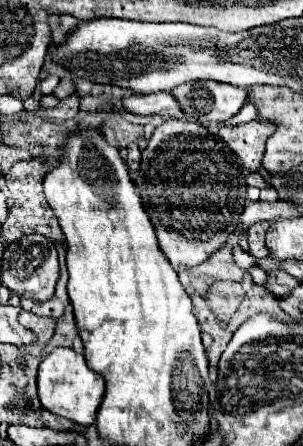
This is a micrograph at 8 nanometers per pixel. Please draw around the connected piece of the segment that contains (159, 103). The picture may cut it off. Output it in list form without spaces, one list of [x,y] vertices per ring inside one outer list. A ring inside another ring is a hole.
[[[169,92],[131,94],[131,96],[125,96],[121,102],[123,102],[123,110],[131,114],[139,114],[139,116],[151,116],[151,114],[159,114],[161,118],[183,118],[185,116]]]

